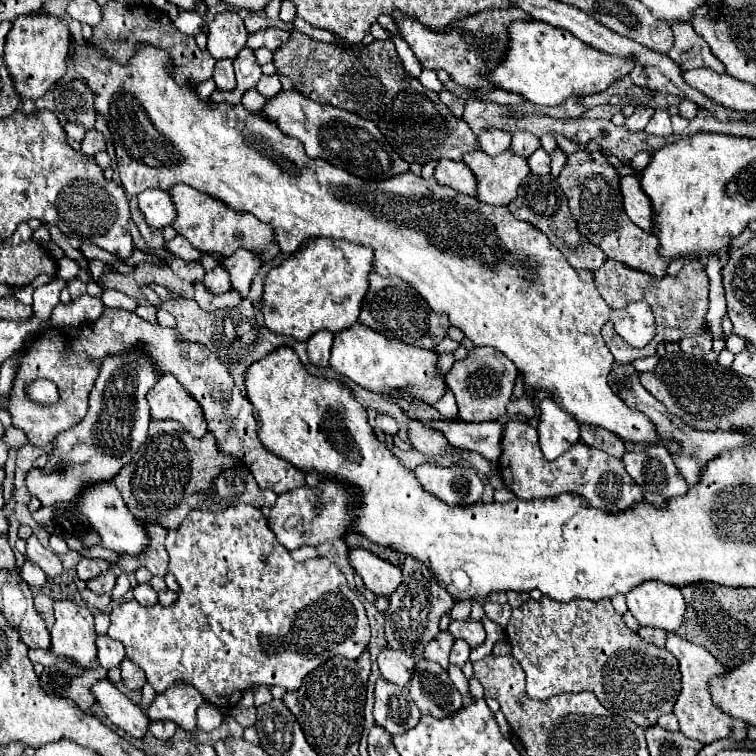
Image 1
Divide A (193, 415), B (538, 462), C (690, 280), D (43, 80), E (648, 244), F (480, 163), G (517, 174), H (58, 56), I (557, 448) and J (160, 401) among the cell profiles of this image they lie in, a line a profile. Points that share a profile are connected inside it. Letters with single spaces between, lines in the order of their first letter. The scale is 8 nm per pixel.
A J
B
C
D H
E
F G
I

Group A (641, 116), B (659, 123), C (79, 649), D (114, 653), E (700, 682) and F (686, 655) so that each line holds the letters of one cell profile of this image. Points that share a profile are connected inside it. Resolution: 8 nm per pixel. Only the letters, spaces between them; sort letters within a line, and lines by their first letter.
A
B
C
D
E F

